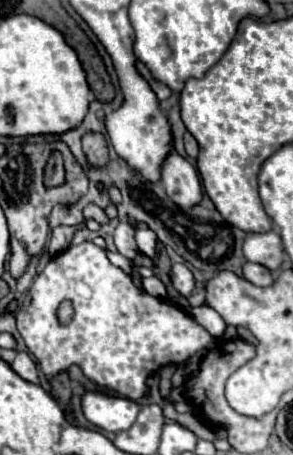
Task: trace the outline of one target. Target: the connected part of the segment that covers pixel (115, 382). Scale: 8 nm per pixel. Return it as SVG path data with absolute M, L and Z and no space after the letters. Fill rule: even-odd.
M94 242L70 246L56 258L52 258L32 282L24 304L16 314L16 320L18 332L22 334L28 350L36 356L46 378L52 378L58 372L68 370L72 364L78 364L86 378L94 380L100 388L112 390L114 394L130 400L140 400L146 394L148 374L152 374L156 368L184 362L216 342L216 338L182 308L136 288L134 282L120 268L110 264L106 250L96 246ZM62 300L70 300L74 306L74 318L68 326L60 326L56 320L56 308Z

